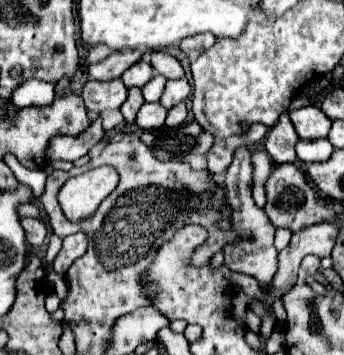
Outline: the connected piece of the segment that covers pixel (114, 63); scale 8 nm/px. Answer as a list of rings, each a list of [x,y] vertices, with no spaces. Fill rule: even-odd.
[[[126,50],[126,52],[112,52],[106,60],[90,64],[88,74],[92,80],[114,80],[120,78],[124,70],[128,70],[132,64],[136,64],[142,58],[140,50]]]

